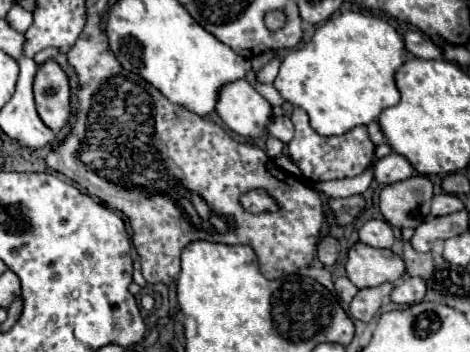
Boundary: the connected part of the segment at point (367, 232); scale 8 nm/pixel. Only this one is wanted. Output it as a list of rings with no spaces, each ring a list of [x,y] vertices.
[[[370,219],[360,227],[360,241],[370,245],[370,247],[378,247],[378,249],[390,249],[394,243],[394,231],[390,227],[390,223],[380,221],[380,219]]]

